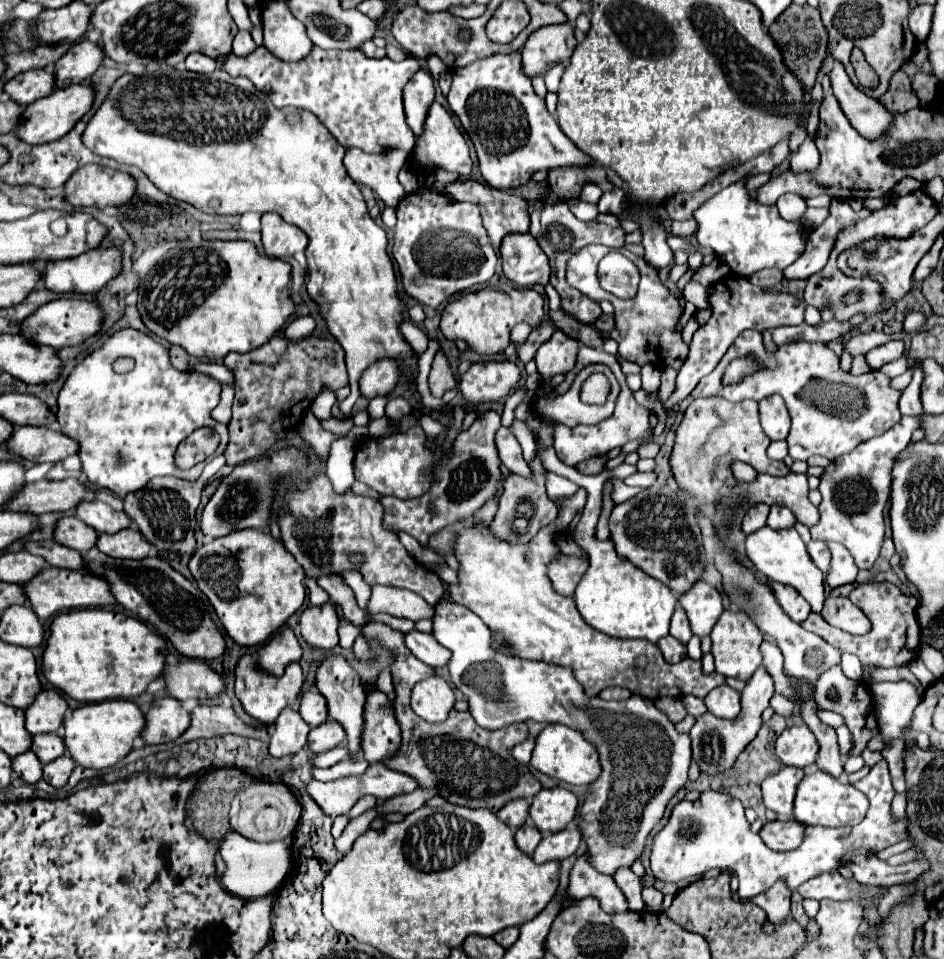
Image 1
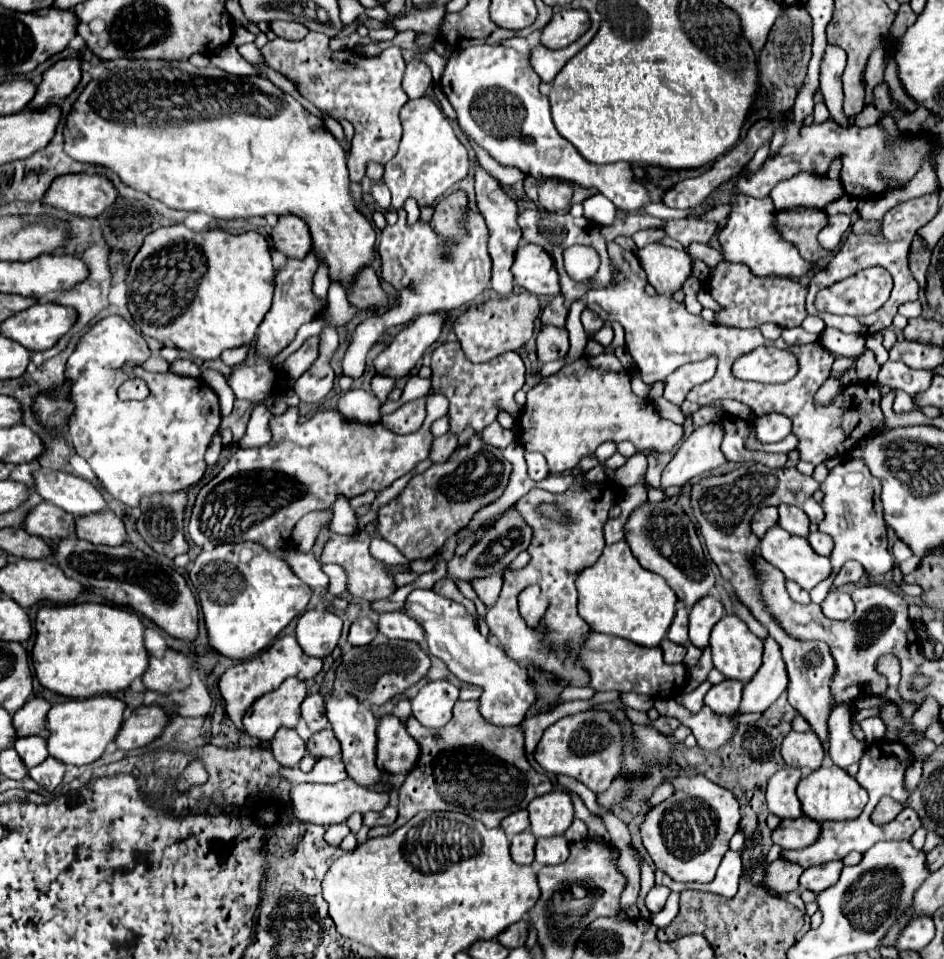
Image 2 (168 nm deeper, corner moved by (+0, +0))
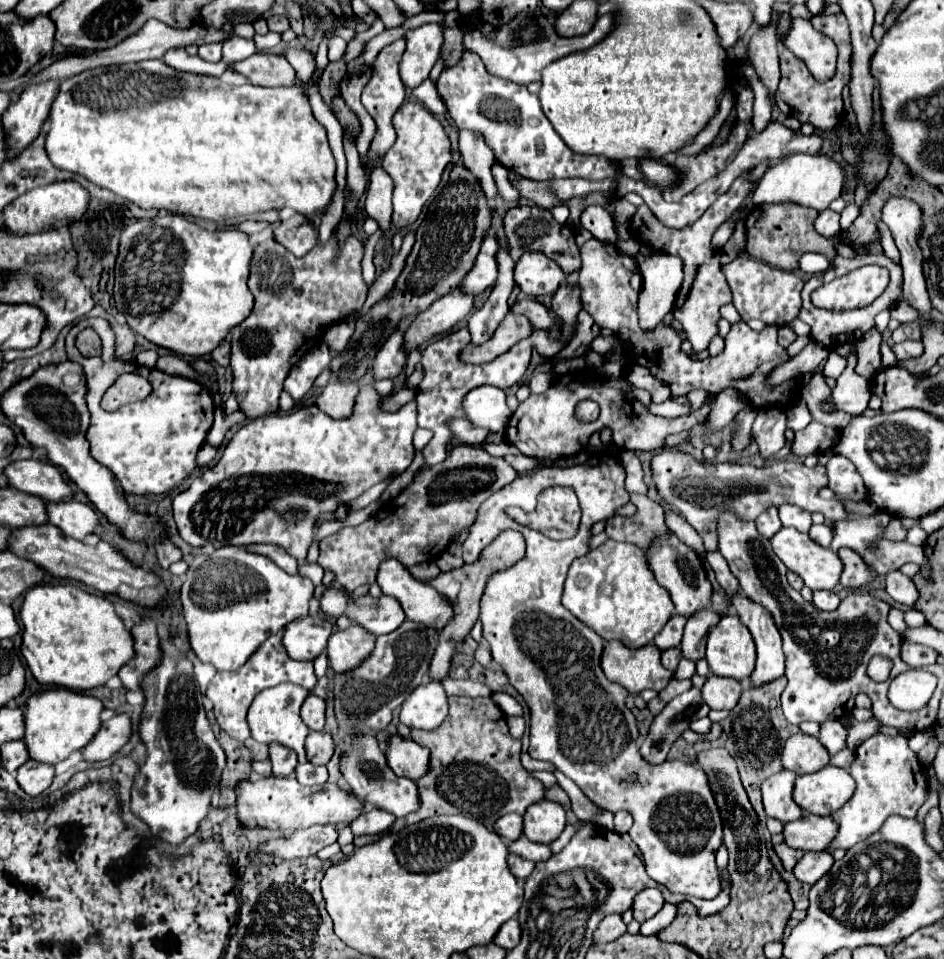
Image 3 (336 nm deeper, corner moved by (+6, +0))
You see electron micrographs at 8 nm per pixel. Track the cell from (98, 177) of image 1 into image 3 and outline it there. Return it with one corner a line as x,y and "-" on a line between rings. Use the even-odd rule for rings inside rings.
75,180
47,184
45,188
33,188
33,192
25,192
25,196
19,196
17,200
13,200
13,204
5,208
5,226
13,234
33,234
41,230
55,230
77,222
87,212
89,202
91,202
89,192

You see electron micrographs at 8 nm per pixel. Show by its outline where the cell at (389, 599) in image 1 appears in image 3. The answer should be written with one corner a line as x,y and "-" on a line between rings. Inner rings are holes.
503,530
483,552
481,556
473,562
473,564
463,564
461,568
453,568
449,572
441,572
437,578
427,580
429,586
433,586
437,592
445,594
449,598
449,602
453,604
455,616
449,624
449,628
445,628
445,632
439,636
439,644
431,662
431,678
435,680
443,680
447,676
449,670
449,662
457,650
457,644
461,644
465,640
465,636
471,632
475,620
479,618
479,600
483,596
485,584
489,580
491,574
505,570
509,566
513,566
517,560
521,560
521,556
525,554
525,540
517,530

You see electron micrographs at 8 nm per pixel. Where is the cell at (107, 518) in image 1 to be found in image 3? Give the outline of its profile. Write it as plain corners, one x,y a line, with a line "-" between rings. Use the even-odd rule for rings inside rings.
19,460
5,468
9,484
25,494
33,494
49,502
63,502
73,498
73,490
63,478
61,470
41,460

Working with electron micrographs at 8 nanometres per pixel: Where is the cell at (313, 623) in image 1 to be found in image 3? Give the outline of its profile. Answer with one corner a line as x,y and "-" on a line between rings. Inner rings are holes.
305,616
285,626
283,644
293,660
315,660
327,650
327,640
331,632
333,624
329,620

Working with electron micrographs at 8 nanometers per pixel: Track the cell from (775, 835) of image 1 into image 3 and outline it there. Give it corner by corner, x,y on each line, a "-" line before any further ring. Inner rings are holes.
801,816
795,822
787,822
783,828
785,844
803,850
803,852
819,852
829,846
833,834
837,832
837,824
833,824
831,816

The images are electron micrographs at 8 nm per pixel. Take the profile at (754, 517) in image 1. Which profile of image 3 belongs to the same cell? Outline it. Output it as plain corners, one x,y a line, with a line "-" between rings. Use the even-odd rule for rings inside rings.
767,508
757,520
757,532
765,538
771,538
779,528
781,528
781,522
779,522
779,516
777,516
777,508

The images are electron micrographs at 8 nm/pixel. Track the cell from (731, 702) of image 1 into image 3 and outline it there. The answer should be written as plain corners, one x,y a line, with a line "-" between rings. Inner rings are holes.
709,676
703,686
703,700
711,710
731,710
741,696
741,684
733,678

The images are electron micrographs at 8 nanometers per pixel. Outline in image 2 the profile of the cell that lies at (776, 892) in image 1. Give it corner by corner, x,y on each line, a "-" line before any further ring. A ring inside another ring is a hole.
777,858
769,866
765,866
765,886
775,894
795,890
799,886
801,872
803,868
799,868
799,864
791,864
789,860

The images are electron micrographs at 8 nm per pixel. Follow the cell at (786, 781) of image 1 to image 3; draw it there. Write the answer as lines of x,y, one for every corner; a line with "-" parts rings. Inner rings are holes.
781,770
773,776
769,776
763,784
761,784
761,792
763,792
763,806
765,806
765,814
769,818
777,818
783,824
799,820
803,816
803,810
795,804
791,792
793,792
793,784
795,784
797,774
789,772
789,770

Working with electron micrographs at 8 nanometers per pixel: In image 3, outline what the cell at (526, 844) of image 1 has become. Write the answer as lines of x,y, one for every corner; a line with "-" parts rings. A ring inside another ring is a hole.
509,854
507,862
509,862
509,868
511,868
513,876
515,876
519,882
523,882
523,880
529,876
529,872
533,872
533,868
535,868
535,862
523,860
523,858
517,856
517,854

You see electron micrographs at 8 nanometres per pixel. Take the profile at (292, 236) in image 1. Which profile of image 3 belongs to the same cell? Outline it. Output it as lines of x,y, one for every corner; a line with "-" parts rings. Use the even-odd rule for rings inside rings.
295,214
289,220
281,220
279,226
273,230
275,242
285,246
295,256
305,256
317,242
315,226
305,220
305,216

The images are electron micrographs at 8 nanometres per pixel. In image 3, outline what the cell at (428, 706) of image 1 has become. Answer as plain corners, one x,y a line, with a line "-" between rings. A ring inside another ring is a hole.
429,680
417,686
405,700
399,712
399,720
409,728
433,730
447,716
447,696
439,680

